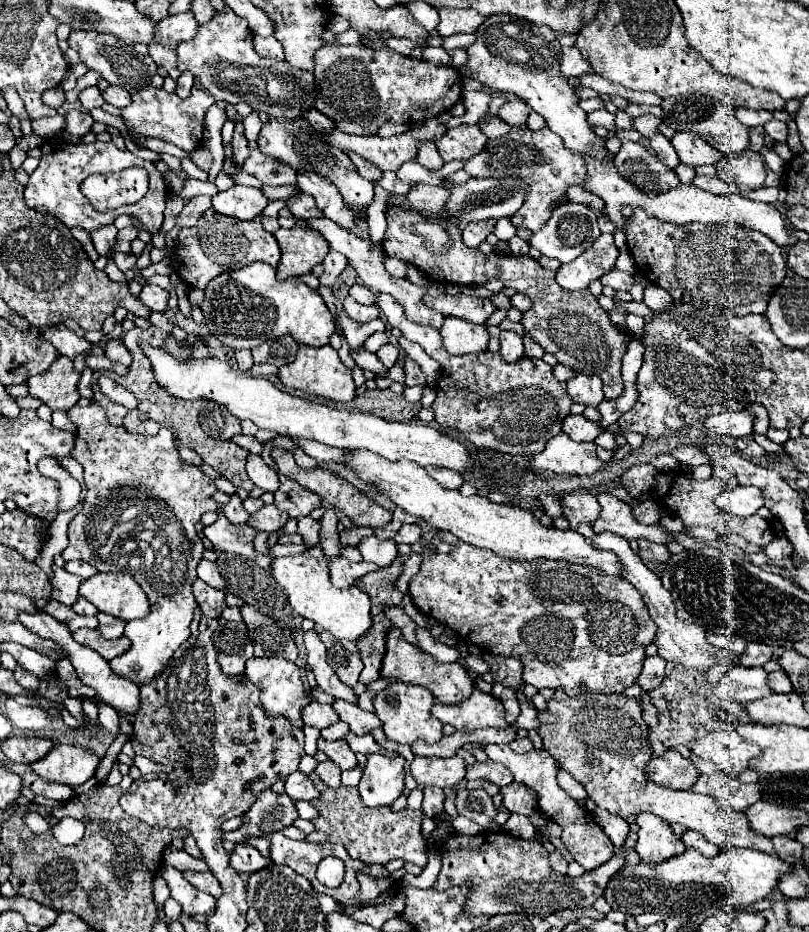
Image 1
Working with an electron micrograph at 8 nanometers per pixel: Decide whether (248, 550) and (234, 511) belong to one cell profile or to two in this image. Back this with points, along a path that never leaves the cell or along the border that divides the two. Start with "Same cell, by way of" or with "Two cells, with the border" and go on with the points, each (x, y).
Two cells, with the border (223, 513), (227, 517), (227, 520), (231, 522), (231, 524), (243, 525), (247, 523)

